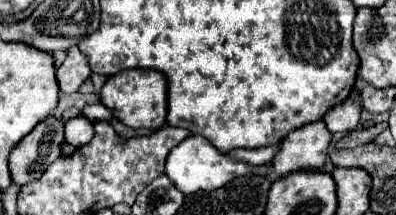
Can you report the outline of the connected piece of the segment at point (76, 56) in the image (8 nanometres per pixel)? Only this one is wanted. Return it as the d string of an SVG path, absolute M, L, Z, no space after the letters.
M69 47L67 49L67 59L63 65L57 69L57 81L59 89L63 93L75 93L77 87L91 75L91 67L87 57L79 51L79 47Z

